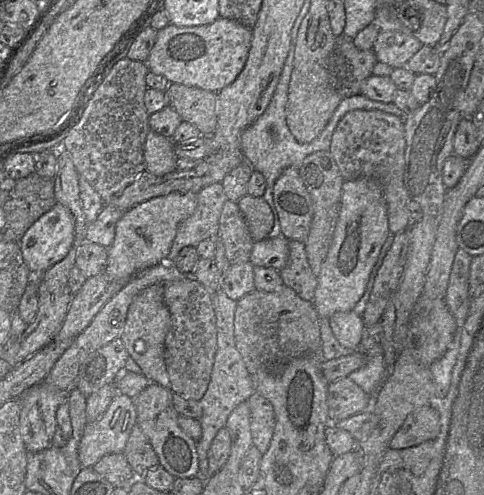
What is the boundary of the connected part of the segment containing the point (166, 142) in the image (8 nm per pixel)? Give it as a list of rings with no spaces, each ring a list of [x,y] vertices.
[[[151,130],[144,144],[146,171],[156,176],[177,170],[178,157],[175,153],[176,143],[168,137]]]

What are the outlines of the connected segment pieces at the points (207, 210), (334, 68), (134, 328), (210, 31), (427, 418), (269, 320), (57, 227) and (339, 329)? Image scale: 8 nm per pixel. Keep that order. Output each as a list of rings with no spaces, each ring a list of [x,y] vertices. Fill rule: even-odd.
[[[213,183],[197,193],[197,206],[194,213],[181,222],[178,226],[175,239],[172,243],[167,260],[175,263],[180,251],[186,246],[197,247],[199,243],[206,239],[213,239],[216,244],[216,239],[219,230],[219,221],[223,206],[228,200],[222,183]]]
[[[335,37],[335,49],[328,59],[328,70],[343,99],[361,93],[364,81],[372,76],[377,63],[378,59],[372,49],[359,49],[352,38]]]
[[[154,284],[141,290],[129,306],[126,323],[121,334],[129,356],[139,365],[142,374],[151,382],[170,388],[164,349],[170,328],[171,315],[164,302],[164,284]]]
[[[219,17],[212,24],[192,27],[178,27],[169,24],[158,30],[157,39],[146,64],[149,71],[166,77],[170,83],[196,87],[217,94],[223,88],[232,84],[244,69],[251,42],[252,29],[228,18]]]
[[[431,405],[410,413],[390,441],[392,449],[404,449],[435,439],[440,431],[439,412]]]
[[[287,285],[273,292],[258,289],[243,296],[235,312],[235,342],[250,374],[257,368],[284,364],[299,357],[316,357],[320,359],[322,338],[320,331],[320,315],[313,303],[303,299],[295,290]]]
[[[60,203],[38,218],[19,241],[21,261],[33,275],[41,275],[68,254],[75,238],[75,221],[70,210]]]
[[[357,310],[336,312],[330,317],[336,339],[346,348],[358,349],[366,334],[363,317]]]

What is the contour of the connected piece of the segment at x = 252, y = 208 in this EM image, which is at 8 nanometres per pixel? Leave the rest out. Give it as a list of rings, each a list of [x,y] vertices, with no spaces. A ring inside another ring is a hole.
[[[248,194],[237,203],[246,219],[253,240],[257,242],[267,239],[274,227],[277,210],[273,209],[263,196],[256,197]]]

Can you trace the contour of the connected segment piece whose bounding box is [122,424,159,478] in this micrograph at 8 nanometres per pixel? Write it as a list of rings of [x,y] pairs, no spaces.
[[[135,424],[122,452],[137,478],[159,465],[152,445],[138,424]]]

